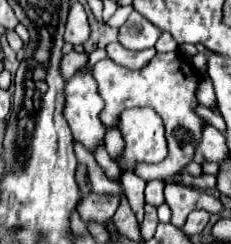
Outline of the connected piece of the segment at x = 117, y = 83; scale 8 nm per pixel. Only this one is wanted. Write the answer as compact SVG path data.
M179 52L155 54L153 60L145 68L133 72L133 70L121 68L113 60L105 58L95 64L93 78L97 80L99 96L105 102L105 108L101 112L101 120L107 128L117 128L117 116L121 116L121 112L127 108L145 108L147 106L147 108L153 108L163 118L169 154L163 162L139 164L135 168L135 174L139 178L143 178L145 182L149 182L155 178L169 178L169 176L183 172L183 168L193 160L193 152L195 152L195 146L201 138L201 128L205 124L193 112L193 108L197 106L195 86L197 86L199 78L195 76L191 62L187 58L183 58L183 54L179 54Z

